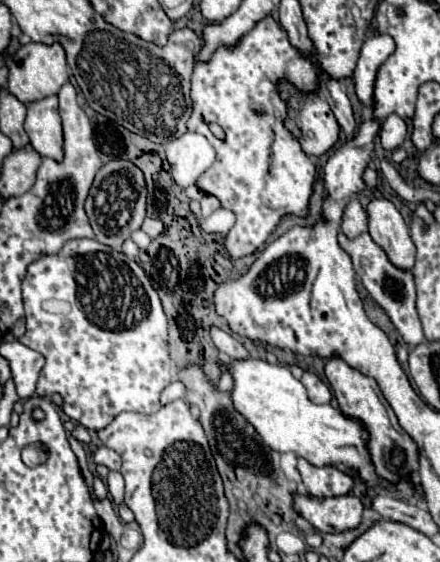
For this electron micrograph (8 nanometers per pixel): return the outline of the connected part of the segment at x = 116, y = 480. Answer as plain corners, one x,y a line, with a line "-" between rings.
109,471
109,479
107,479
107,489
111,495
111,501
115,505
123,503
123,495
125,495
125,483
119,471

